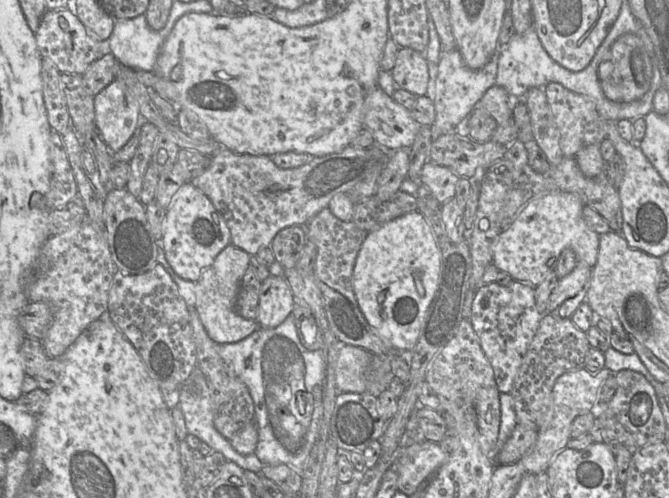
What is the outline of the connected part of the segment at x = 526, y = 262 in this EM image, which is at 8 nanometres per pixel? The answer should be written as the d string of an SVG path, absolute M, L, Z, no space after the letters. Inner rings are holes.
M550 192L532 198L519 212L511 226L501 232L492 246L492 264L508 273L515 281L535 288L551 272L554 272L563 249L574 251L577 261L594 267L599 252L599 234L584 221L581 198L569 192Z

